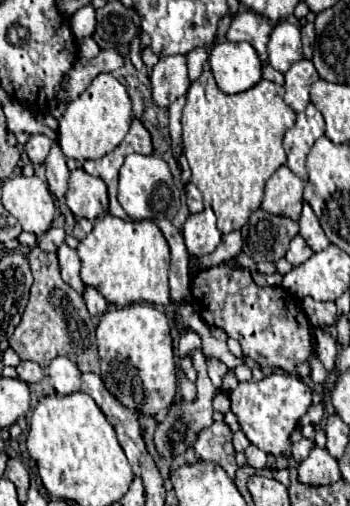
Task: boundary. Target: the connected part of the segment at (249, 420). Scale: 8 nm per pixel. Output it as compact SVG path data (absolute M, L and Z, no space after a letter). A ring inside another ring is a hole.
M274 372L260 382L244 382L238 384L236 390L230 392L230 410L236 414L240 430L246 438L268 454L286 454L290 456L290 434L296 428L298 420L312 406L312 388L296 374Z

